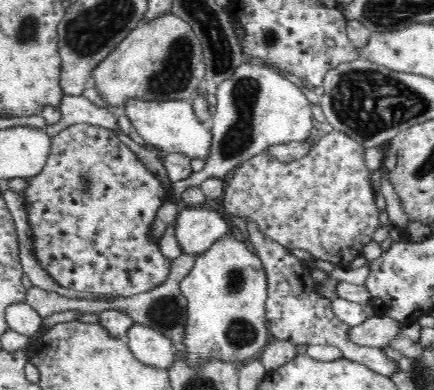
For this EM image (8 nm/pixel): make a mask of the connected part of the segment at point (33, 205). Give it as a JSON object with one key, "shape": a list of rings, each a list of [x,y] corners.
{"shape":[[[76,123],[76,125],[66,127],[56,137],[52,137],[52,149],[50,147],[50,154],[45,161],[44,169],[38,175],[27,178],[27,181],[28,187],[23,191],[23,196],[27,203],[27,218],[33,239],[34,257],[58,285],[62,285],[66,289],[82,291],[82,293],[86,291],[86,293],[111,295],[118,298],[146,293],[152,287],[156,287],[156,285],[166,281],[165,273],[168,272],[167,264],[169,259],[160,252],[158,240],[150,236],[150,227],[152,227],[152,221],[156,219],[158,209],[162,207],[162,203],[168,200],[168,193],[158,178],[144,166],[142,161],[138,160],[138,157],[130,150],[130,147],[124,144],[116,136],[115,132],[87,123]]]}

